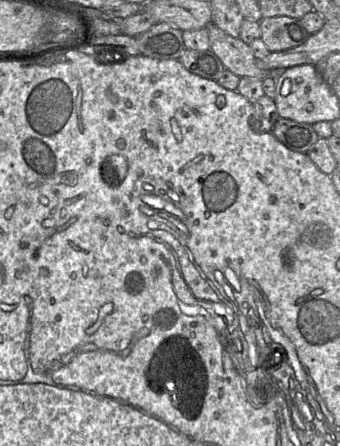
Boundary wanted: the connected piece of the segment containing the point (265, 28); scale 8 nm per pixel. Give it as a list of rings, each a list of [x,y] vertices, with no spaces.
[[[289,16],[265,17],[259,21],[261,39],[270,52],[301,45],[309,37],[300,19]]]

